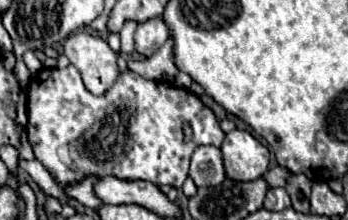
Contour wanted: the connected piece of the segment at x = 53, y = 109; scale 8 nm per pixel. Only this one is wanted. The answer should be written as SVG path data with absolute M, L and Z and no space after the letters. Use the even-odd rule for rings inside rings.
M73 65L65 69L41 69L29 81L27 117L27 133L33 153L59 185L81 181L87 175L115 175L119 179L143 179L155 185L171 185L181 189L189 175L191 153L199 145L221 147L225 139L225 133L221 131L215 113L189 89L175 85L167 87L159 81L143 79L133 71L119 73L115 85L107 93L93 95L85 89L83 79ZM183 121L189 121L193 127L193 139L189 143L183 141Z

